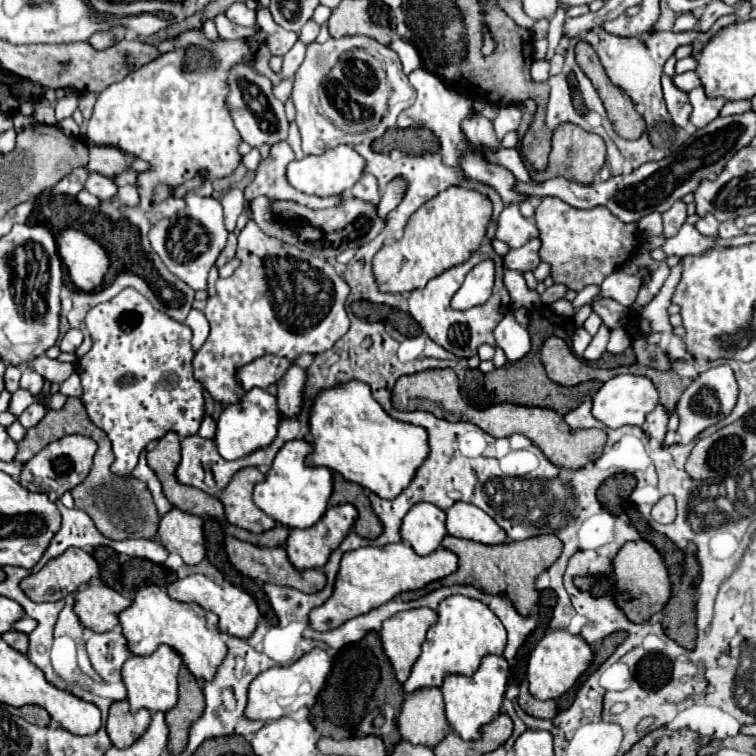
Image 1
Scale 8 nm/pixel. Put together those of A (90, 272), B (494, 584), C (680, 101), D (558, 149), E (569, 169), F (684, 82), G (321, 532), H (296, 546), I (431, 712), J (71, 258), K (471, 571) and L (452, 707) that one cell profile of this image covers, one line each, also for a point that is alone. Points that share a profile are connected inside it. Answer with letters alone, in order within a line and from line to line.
A J
B K
C
D E
F
G H
I
L

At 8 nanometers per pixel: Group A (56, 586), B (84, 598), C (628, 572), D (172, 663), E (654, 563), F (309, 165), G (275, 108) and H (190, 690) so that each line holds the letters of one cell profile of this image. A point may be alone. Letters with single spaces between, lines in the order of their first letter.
A
B
C E
D
F
G
H

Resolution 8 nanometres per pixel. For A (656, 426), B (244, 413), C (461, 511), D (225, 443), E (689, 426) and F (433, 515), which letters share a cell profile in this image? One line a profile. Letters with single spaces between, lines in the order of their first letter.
A
B D
C
E
F

